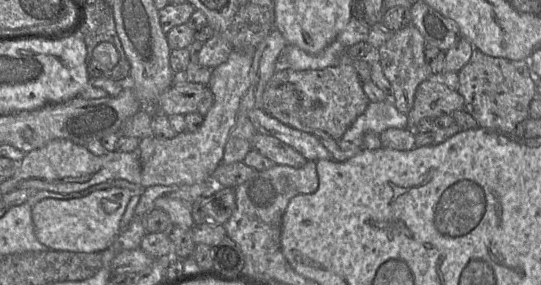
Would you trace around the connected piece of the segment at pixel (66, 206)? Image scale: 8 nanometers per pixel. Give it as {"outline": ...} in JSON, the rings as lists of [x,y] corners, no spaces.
{"outline":[[[112,187],[68,200],[46,198],[32,207],[37,239],[52,250],[102,252],[112,246],[121,231],[121,219],[133,196],[127,188]]]}

